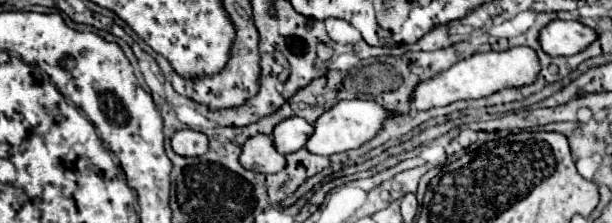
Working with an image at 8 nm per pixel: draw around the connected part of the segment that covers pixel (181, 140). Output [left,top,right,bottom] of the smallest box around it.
[172,129,208,157]

